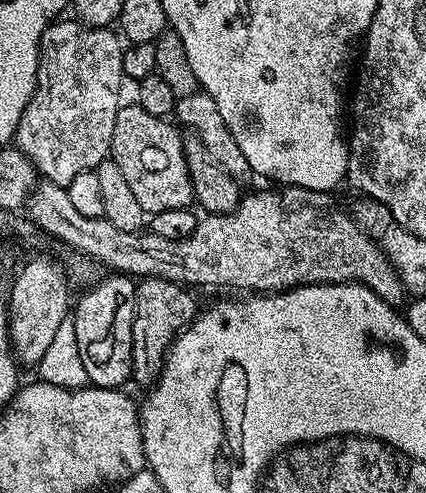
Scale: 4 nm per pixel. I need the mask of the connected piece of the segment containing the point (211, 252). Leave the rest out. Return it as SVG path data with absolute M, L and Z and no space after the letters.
M41 179L39 183L37 183L36 187L32 189L32 196L28 200L27 205L26 205L26 215L28 219L32 220L33 222L42 229L45 234L49 238L53 238L55 241L56 239L62 240L64 243L69 244L70 247L69 249L72 249L75 253L78 253L81 256L87 256L88 259L90 260L96 260L100 264L104 265L105 269L111 270L113 273L116 274L123 274L125 276L130 276L133 278L143 278L145 276L157 276L158 278L162 278L163 280L169 280L170 282L174 282L175 284L182 284L185 286L193 286L192 284L217 284L218 287L224 288L229 284L230 287L232 288L248 288L244 290L251 290L253 293L256 294L275 294L281 290L287 290L290 288L298 288L300 287L301 284L364 284L369 288L370 290L374 290L374 294L378 294L378 298L382 298L382 302L386 302L388 305L390 305L391 308L394 309L399 309L401 305L405 303L404 296L406 297L406 289L404 286L404 283L402 282L402 278L398 274L398 270L391 264L390 261L386 258L386 254L382 249L376 245L376 241L372 239L371 236L368 235L367 232L364 231L363 228L360 227L359 224L356 223L355 219L347 211L344 212L342 209L339 208L338 205L336 205L336 200L335 200L335 195L329 194L327 192L319 192L318 190L306 190L305 188L294 188L291 186L284 186L281 187L279 190L280 192L252 192L243 197L241 199L239 206L236 207L236 210L234 212L231 212L230 214L222 214L221 216L209 216L205 215L203 219L199 221L196 225L196 229L194 230L194 234L190 234L190 238L186 238L185 240L171 240L170 238L158 238L154 233L152 233L150 230L144 230L144 231L139 231L139 232L127 232L126 230L118 230L118 226L110 226L110 222L108 220L105 220L103 218L86 218L84 217L83 214L78 214L78 209L72 205L70 202L70 194L68 193L67 188L63 188L62 186L58 186L54 182L50 182L49 180Z

